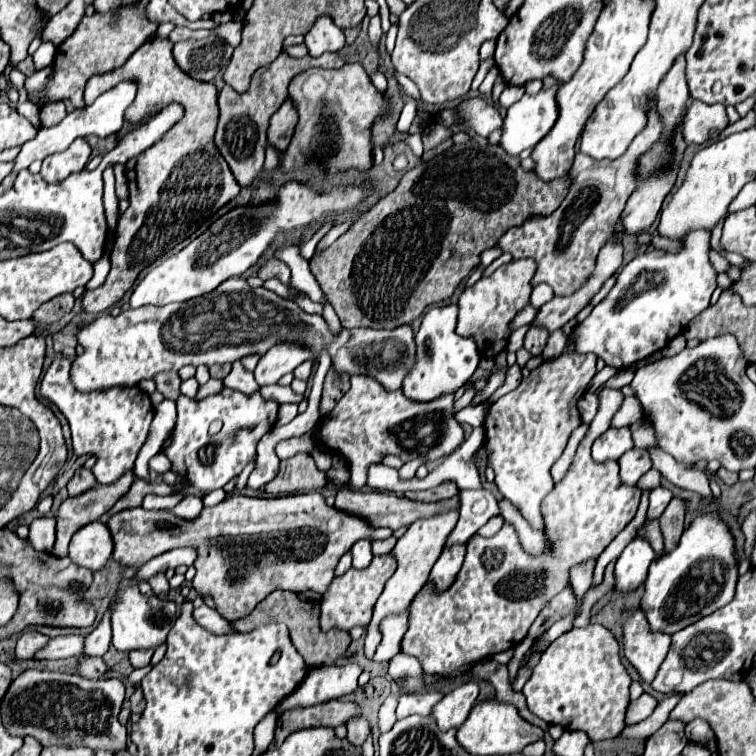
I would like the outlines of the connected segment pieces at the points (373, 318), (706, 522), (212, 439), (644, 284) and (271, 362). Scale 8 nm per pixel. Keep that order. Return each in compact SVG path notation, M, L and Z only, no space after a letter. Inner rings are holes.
M470 141L462 145L464 151L450 149L408 169L392 193L380 199L328 249L310 259L310 271L340 317L342 327L394 329L412 323L428 305L450 299L456 293L470 271L480 265L482 251L492 249L508 229L524 225L530 217L550 215L570 189L568 175L542 181L532 171L524 171L520 159L508 155L500 145L466 151L472 147L478 147L478 143Z
M706 511L692 519L674 551L652 561L640 607L646 613L652 631L672 635L728 605L734 597L736 581L738 555L734 537L720 511Z
M222 389L202 401L190 397L178 397L178 421L170 439L170 447L164 451L172 461L172 471L188 479L202 491L224 487L230 479L238 477L246 463L256 455L256 445L264 433L268 433L278 417L278 401L264 399L260 391L246 395L234 389ZM222 421L222 431L210 435L210 423Z
M688 231L682 251L670 255L662 249L638 253L618 275L608 297L594 307L590 317L576 327L576 351L594 353L614 369L632 367L636 361L660 351L668 337L684 333L686 325L710 305L716 289L716 269L708 257L710 231Z
M278 343L272 349L268 349L262 359L258 361L254 369L256 383L260 387L264 385L274 385L278 379L286 373L292 373L300 363L304 361L314 361L316 355L310 351L310 347L300 345L300 343Z

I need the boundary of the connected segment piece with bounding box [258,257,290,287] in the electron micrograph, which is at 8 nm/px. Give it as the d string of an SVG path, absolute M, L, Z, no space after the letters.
M270 257L270 259L260 267L258 277L260 277L262 281L272 279L272 277L278 277L284 285L290 287L290 269L288 269L288 265L282 263L282 261L278 261L278 259L274 259L274 257Z

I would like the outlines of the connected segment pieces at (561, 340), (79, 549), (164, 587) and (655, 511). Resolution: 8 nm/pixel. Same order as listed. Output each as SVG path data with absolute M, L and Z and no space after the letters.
M556 329L554 333L550 333L550 337L548 337L548 345L546 345L546 351L542 353L542 357L544 357L544 359L560 357L562 351L564 351L564 347L566 347L566 341L568 341L566 333L564 333L562 329Z
M94 521L74 533L68 557L90 571L98 571L112 555L112 535L102 521Z
M156 573L156 575L152 575L152 577L148 579L148 583L150 583L150 587L154 589L156 595L162 593L162 591L168 591L168 581L166 581L164 573Z
M656 487L652 493L650 493L650 507L648 507L648 519L658 519L664 509L668 507L668 503L672 501L672 491L666 489L666 487Z

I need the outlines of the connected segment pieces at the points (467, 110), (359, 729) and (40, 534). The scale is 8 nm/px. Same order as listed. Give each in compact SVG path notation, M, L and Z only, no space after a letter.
M484 97L466 99L460 105L462 105L462 115L466 115L466 121L462 125L472 127L482 137L488 137L494 129L502 125L502 115L498 111L498 105Z
M362 715L352 717L352 719L346 723L346 729L348 729L346 739L348 739L350 743L354 743L356 747L360 747L360 745L364 743L364 739L368 737L368 733L370 733L370 725L368 725L368 721L366 721Z
M40 517L40 519L32 521L28 541L36 551L52 553L54 535L56 535L56 519L54 517Z

